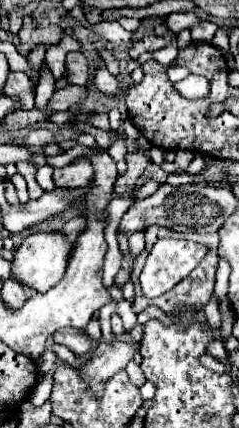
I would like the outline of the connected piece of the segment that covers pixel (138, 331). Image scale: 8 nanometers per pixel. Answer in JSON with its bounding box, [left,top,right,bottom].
[81,324,143,396]

